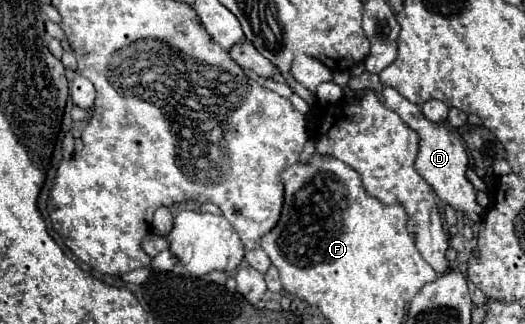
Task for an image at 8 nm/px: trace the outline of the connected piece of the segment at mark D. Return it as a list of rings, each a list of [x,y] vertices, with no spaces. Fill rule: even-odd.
[[[385,86],[383,88],[383,98],[385,98],[385,104],[397,112],[403,122],[407,126],[411,126],[415,132],[419,132],[419,154],[417,154],[417,160],[415,160],[415,168],[417,172],[431,184],[431,188],[435,190],[435,194],[445,202],[449,204],[451,208],[455,208],[457,212],[465,214],[471,222],[479,222],[485,214],[485,208],[481,208],[477,204],[477,190],[473,188],[473,184],[467,180],[467,168],[469,168],[469,156],[462,140],[443,124],[435,124],[435,122],[429,122],[427,118],[423,118],[423,112],[421,112],[421,106],[419,104],[413,104],[409,102],[405,96],[401,96],[395,88],[391,86]]]

